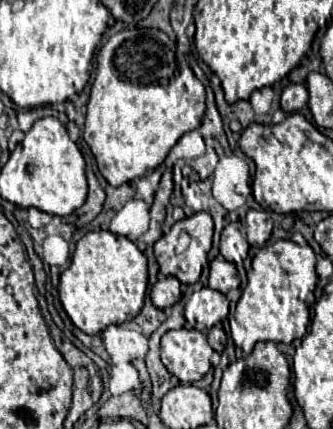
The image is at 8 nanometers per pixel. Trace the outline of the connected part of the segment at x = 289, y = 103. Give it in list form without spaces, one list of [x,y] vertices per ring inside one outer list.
[[[290,84],[284,88],[282,96],[280,96],[280,108],[286,114],[294,114],[298,110],[302,110],[302,106],[308,102],[308,90],[304,84]]]

